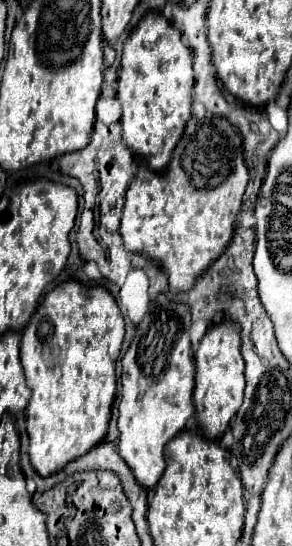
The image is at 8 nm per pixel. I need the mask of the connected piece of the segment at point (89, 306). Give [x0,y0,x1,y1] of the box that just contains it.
[20,280,124,476]

